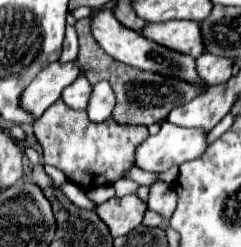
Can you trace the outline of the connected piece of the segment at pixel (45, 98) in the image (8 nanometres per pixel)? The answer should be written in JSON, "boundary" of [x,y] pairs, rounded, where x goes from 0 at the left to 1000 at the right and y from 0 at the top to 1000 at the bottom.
{"boundary":[[[245,247],[187,271],[104,360],[87,385],[87,433],[112,457],[137,457],[145,482],[170,474],[187,441],[203,441],[245,393],[253,368],[328,304],[320,255],[278,255],[253,263]]]}

